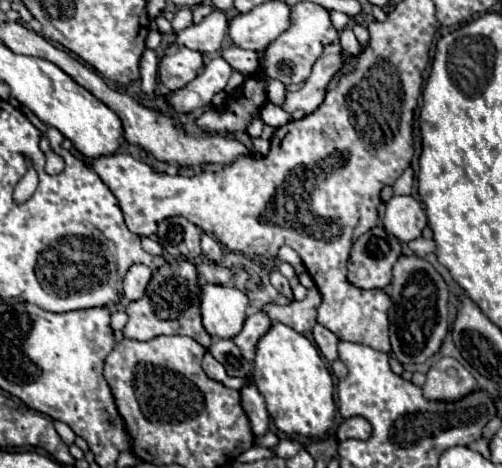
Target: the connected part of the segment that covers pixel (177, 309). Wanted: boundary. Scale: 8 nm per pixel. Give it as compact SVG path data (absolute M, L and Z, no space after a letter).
M183 259L167 261L163 267L153 271L145 295L125 307L129 321L123 329L123 335L135 341L149 341L159 335L187 335L199 345L209 347L213 339L201 323L201 283L203 279L197 275L195 263Z

